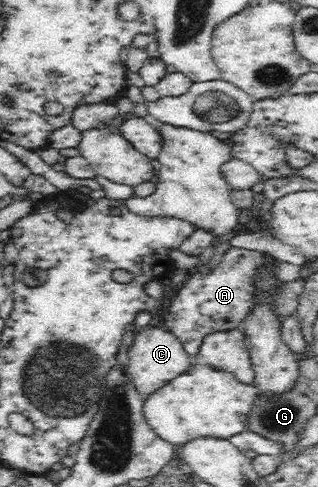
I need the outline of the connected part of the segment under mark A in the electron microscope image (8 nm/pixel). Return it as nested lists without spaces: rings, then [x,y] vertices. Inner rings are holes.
[[[230,248],[219,265],[208,274],[195,270],[187,281],[178,289],[171,300],[168,313],[165,314],[165,325],[179,338],[192,358],[197,359],[199,346],[205,336],[213,332],[231,331],[240,327],[242,318],[248,314],[252,298],[252,276],[260,264],[258,251]]]

